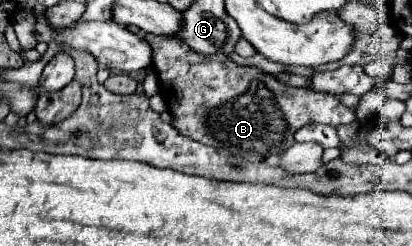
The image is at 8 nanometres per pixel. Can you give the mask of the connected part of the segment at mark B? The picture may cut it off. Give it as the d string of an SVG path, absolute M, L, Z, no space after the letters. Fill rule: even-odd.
M146 34L152 48L152 66L158 76L158 92L174 116L172 126L202 144L226 150L242 158L268 158L294 144L294 132L304 124L320 122L342 126L356 122L354 108L344 106L338 96L292 88L256 66L238 66L230 70L230 60L220 56L202 56L174 36Z

